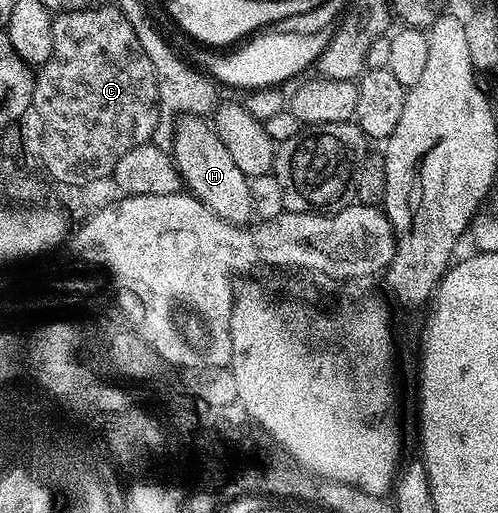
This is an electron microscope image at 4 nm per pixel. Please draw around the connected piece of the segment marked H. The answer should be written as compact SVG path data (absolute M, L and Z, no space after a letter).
M182 115L175 121L171 155L176 161L183 187L197 196L218 218L231 224L247 225L252 216L252 188L249 177L238 170L230 150L222 146L215 127L201 116Z

